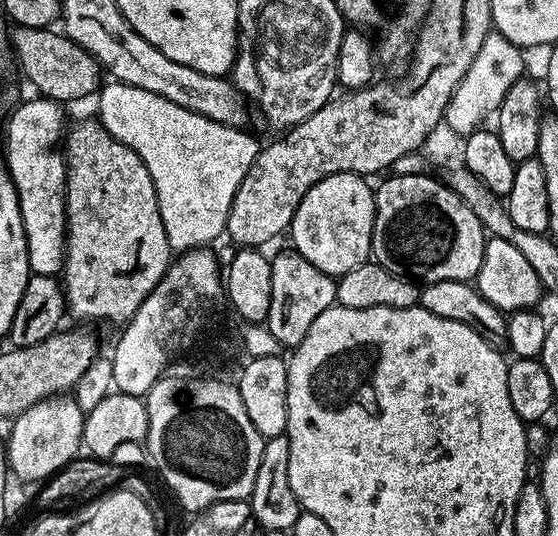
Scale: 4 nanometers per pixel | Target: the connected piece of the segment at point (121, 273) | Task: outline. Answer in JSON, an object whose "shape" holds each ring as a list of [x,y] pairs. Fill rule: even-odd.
{"shape":[[[93,119],[87,125],[78,125],[74,130],[67,132],[64,137],[64,160],[66,163],[66,247],[64,250],[64,292],[68,298],[69,308],[75,309],[78,313],[83,313],[86,317],[122,317],[129,319],[134,316],[134,312],[140,307],[148,295],[153,292],[160,279],[165,275],[166,269],[172,260],[172,250],[168,243],[168,235],[164,231],[164,223],[160,215],[158,206],[158,196],[156,187],[152,183],[152,175],[148,175],[148,167],[124,143],[115,139],[109,131],[103,127],[101,120]]]}

